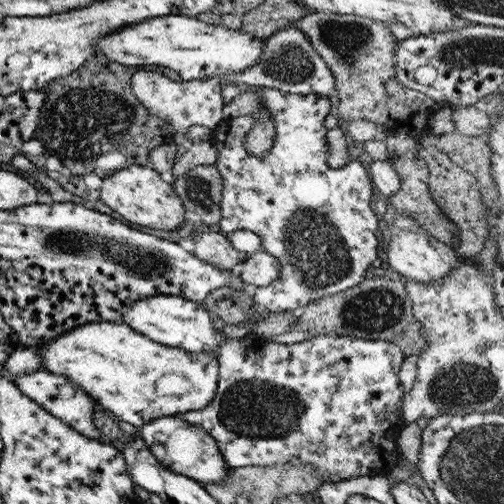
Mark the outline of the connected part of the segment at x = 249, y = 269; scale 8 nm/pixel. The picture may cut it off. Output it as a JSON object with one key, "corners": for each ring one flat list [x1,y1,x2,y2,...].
{"corners":[[259,250,250,254,244,260,240,277,245,283,255,288,268,286,277,279,280,272,280,263,271,254]]}

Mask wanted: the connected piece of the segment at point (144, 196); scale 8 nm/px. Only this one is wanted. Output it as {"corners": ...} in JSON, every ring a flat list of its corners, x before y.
{"corners":[[128,166,112,173,102,182,99,190,102,203,108,205,119,219,140,227,167,231,174,234,185,222,186,210,172,186,169,177,145,166]]}

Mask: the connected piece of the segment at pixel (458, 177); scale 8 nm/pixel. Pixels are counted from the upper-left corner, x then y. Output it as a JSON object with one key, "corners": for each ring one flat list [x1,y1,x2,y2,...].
{"corners":[[422,146,420,158,424,160,429,170,428,189,430,197,444,213,444,216,452,221,461,231,461,243,455,247,455,253,462,261,480,254,484,250,484,242,488,238,486,224,486,212,481,203,478,181,472,174,465,172,449,159,449,156,436,146]]}

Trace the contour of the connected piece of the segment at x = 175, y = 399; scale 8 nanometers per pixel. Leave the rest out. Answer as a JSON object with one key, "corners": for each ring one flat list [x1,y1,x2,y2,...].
{"corners":[[122,322,83,324,42,345,38,344,36,348,39,355,42,355,46,371,69,378,103,406,107,413,138,428,161,416,183,416,190,411,202,410,212,402,217,391,219,362,213,350,188,352,182,348,166,346,154,342]]}

